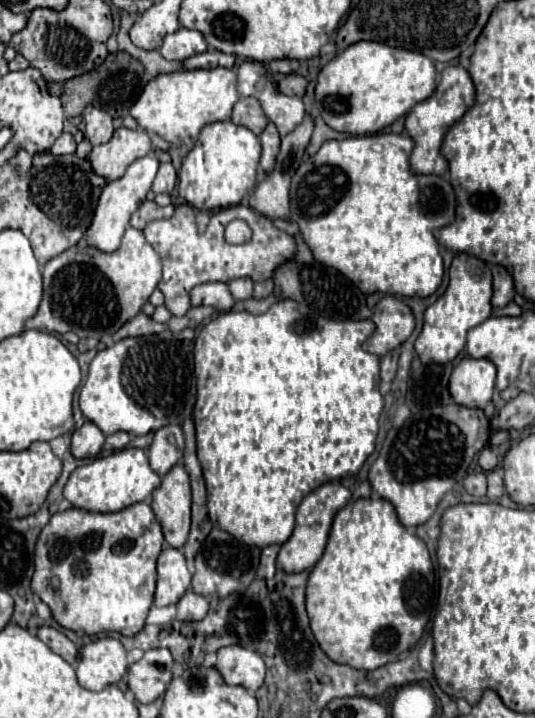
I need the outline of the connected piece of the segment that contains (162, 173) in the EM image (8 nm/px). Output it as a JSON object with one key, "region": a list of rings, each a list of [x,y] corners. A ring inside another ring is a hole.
{"region":[[[161,163],[153,181],[153,193],[171,193],[177,183],[177,173],[171,163]]]}

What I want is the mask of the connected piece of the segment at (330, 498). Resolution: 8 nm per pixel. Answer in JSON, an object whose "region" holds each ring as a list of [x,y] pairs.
{"region":[[[337,481],[333,483],[325,483],[319,489],[311,491],[299,505],[297,509],[297,523],[293,529],[293,535],[281,545],[279,555],[277,555],[277,567],[283,569],[285,573],[301,573],[305,569],[311,569],[323,555],[327,537],[329,537],[329,529],[333,523],[335,513],[345,507],[345,503],[351,499],[349,489],[345,489],[343,485],[339,485]]]}

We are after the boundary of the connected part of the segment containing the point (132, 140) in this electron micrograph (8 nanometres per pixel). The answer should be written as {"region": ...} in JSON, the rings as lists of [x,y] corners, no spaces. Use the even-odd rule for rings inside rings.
{"region":[[[119,127],[115,129],[109,143],[93,147],[89,161],[97,175],[105,177],[107,181],[113,181],[123,177],[125,169],[135,159],[145,157],[149,151],[151,151],[151,139],[145,129]]]}

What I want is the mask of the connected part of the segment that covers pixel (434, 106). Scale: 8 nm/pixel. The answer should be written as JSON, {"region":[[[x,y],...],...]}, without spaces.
{"region":[[[461,65],[445,67],[441,73],[437,91],[429,99],[417,103],[411,109],[411,113],[407,115],[405,129],[415,139],[415,149],[411,153],[411,169],[415,173],[443,175],[447,171],[447,159],[441,155],[441,143],[443,143],[443,137],[449,131],[449,127],[453,127],[453,123],[457,123],[467,111],[467,105],[463,107],[463,91],[465,91],[465,99],[469,99],[469,107],[471,107],[475,103],[475,85],[473,85],[469,71]]]}

